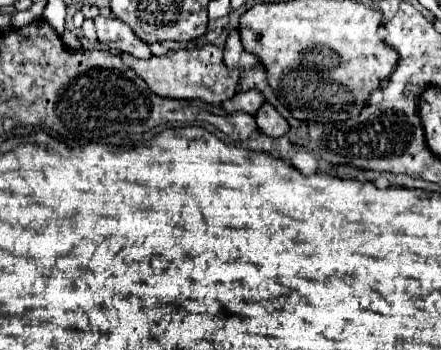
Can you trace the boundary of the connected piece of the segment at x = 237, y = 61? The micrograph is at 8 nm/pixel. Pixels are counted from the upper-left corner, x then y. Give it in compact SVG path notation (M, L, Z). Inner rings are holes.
M231 32L227 42L225 42L225 50L223 50L223 58L225 58L225 66L231 68L231 70L241 70L241 72L249 72L253 68L257 68L259 60L245 52L243 46L241 46L241 40L239 40L239 32Z

